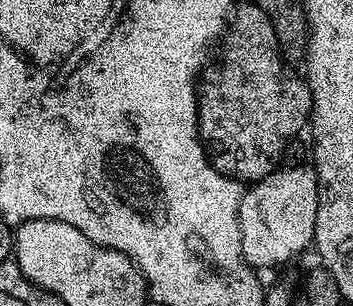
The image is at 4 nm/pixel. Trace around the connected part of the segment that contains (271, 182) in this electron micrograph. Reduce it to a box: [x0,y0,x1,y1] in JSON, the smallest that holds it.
[238,166,318,269]

